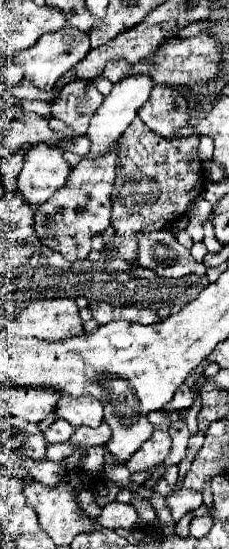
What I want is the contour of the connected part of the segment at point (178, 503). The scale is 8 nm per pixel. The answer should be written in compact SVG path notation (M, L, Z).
M173 490L165 496L165 502L173 514L175 523L178 523L189 510L197 510L203 504L201 492L195 490Z

